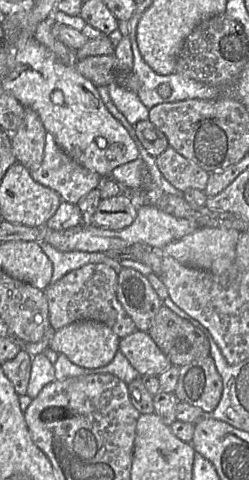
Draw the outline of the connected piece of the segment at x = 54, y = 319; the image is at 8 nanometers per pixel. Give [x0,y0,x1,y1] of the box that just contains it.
[44,264,137,339]

